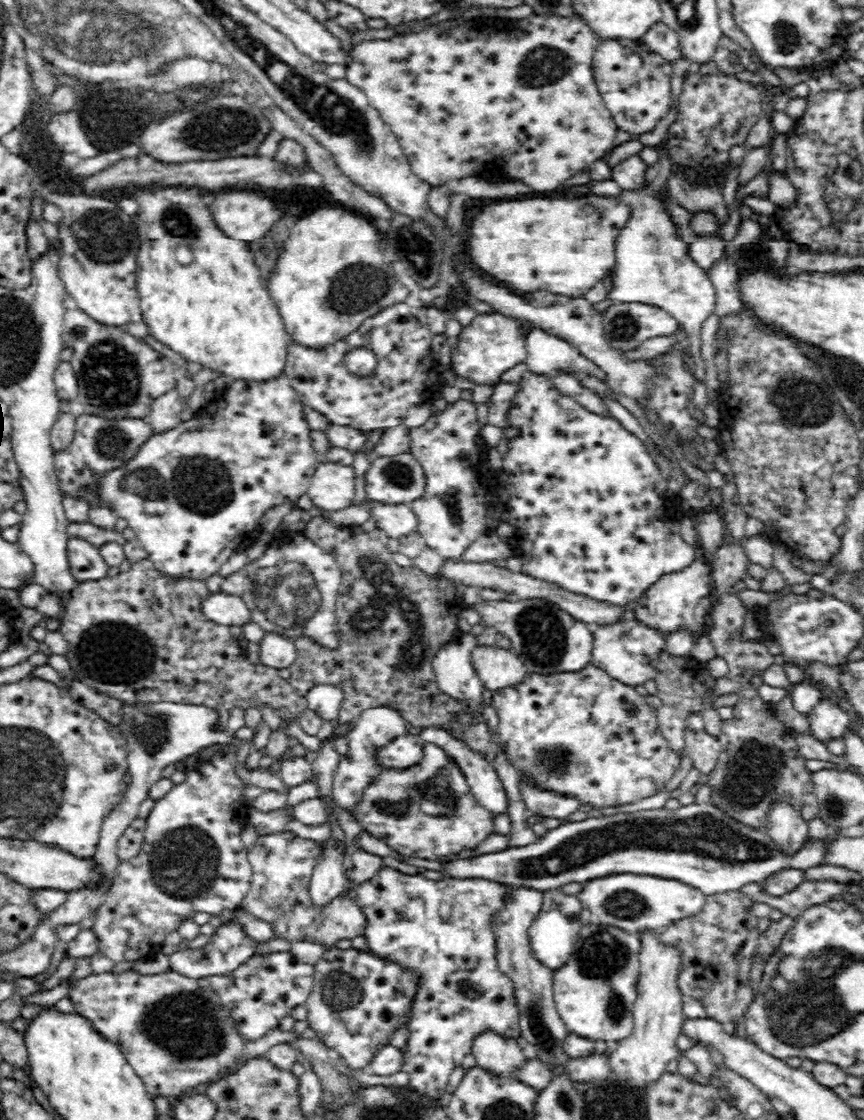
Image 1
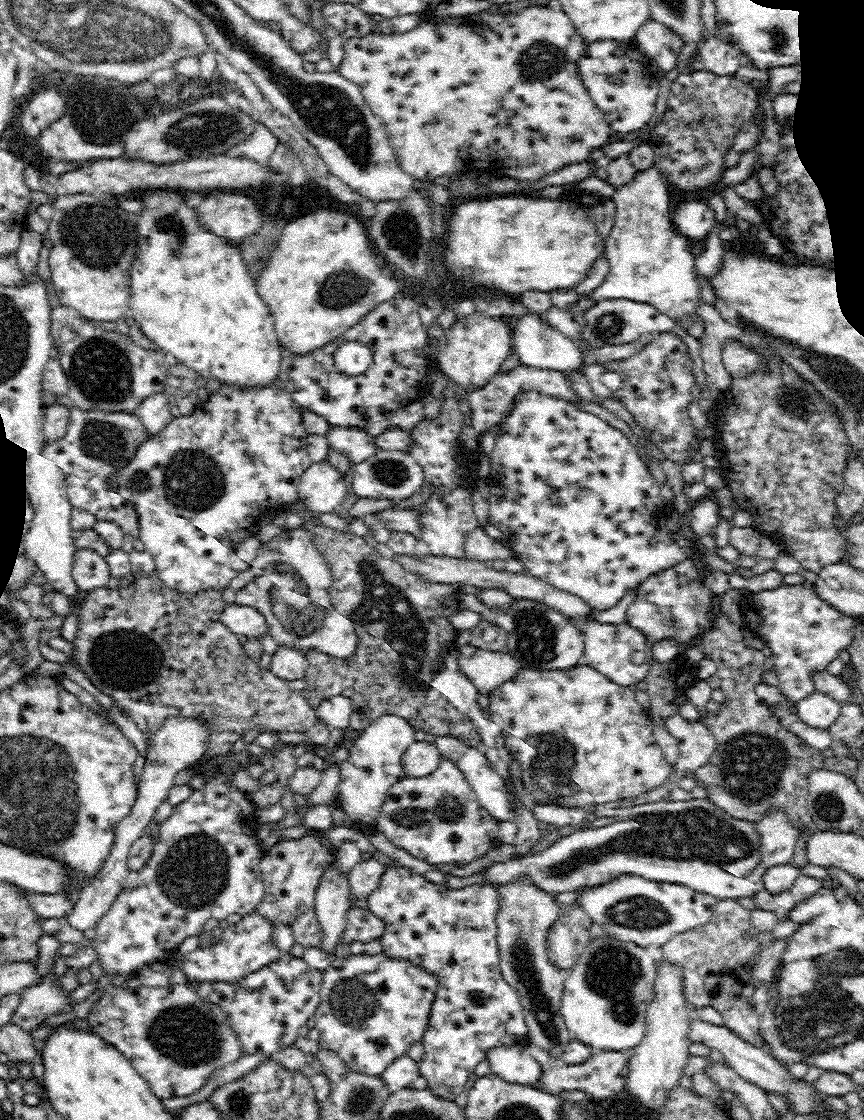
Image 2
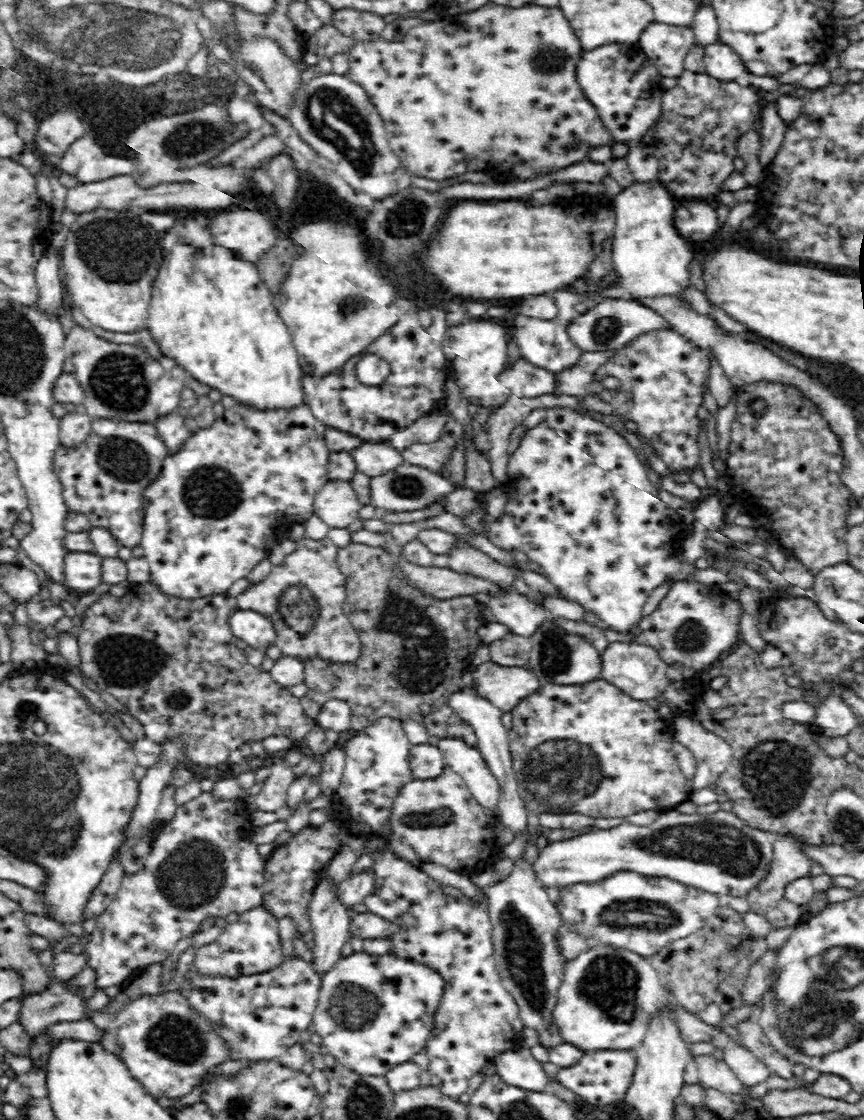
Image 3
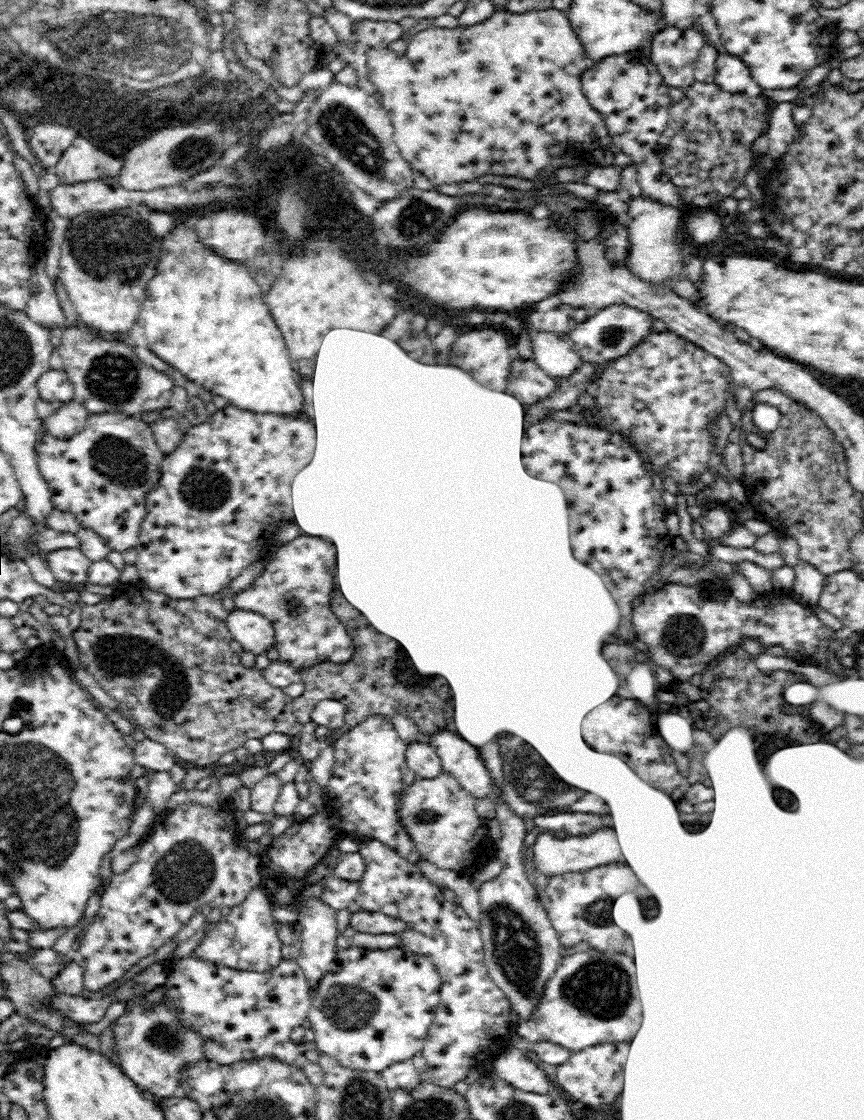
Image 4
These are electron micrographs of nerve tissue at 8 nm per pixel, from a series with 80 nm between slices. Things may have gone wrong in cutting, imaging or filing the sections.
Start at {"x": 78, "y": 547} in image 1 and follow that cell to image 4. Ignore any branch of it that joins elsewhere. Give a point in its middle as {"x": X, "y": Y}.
{"x": 71, "y": 565}

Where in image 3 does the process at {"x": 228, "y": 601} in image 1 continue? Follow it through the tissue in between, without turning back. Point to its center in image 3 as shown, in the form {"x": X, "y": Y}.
{"x": 252, "y": 628}

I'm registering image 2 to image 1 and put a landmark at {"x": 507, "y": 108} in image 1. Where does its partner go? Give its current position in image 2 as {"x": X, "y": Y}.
{"x": 498, "y": 103}

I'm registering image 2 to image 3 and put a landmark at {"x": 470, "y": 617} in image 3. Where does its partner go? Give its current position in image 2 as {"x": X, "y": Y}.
{"x": 453, "y": 607}

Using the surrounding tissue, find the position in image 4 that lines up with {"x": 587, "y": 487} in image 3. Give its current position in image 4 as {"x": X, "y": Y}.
{"x": 579, "y": 482}

